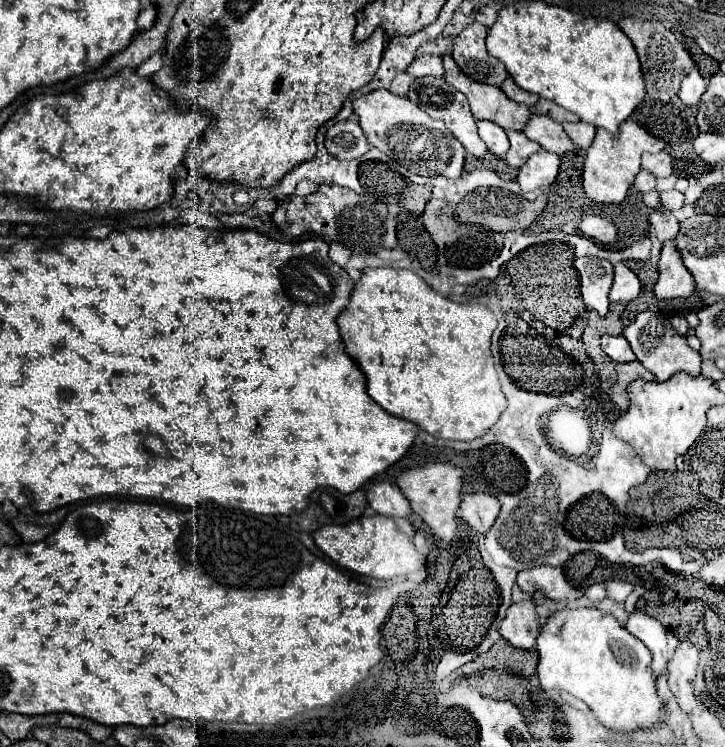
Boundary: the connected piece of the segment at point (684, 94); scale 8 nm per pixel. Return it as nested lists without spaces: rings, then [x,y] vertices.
[[[692,69],[690,75],[686,75],[682,79],[678,95],[680,95],[684,105],[698,105],[704,91],[706,91],[706,79],[698,73],[698,69]]]

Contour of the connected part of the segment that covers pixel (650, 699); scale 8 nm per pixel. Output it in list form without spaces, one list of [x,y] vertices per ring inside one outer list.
[[[574,607],[574,609],[558,609],[548,617],[542,625],[540,635],[536,639],[536,651],[540,651],[540,687],[544,691],[558,689],[566,691],[578,699],[582,699],[598,717],[612,731],[632,731],[636,727],[652,727],[664,721],[662,701],[656,695],[656,683],[652,679],[652,655],[648,647],[636,639],[628,629],[618,623],[618,619],[610,613],[602,613],[596,607]]]

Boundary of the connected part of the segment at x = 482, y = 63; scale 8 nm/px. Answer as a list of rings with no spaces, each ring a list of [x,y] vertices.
[[[470,23],[454,39],[452,57],[470,79],[488,85],[500,85],[508,77],[508,71],[498,59],[490,57],[486,49],[486,33],[488,29],[482,23]]]

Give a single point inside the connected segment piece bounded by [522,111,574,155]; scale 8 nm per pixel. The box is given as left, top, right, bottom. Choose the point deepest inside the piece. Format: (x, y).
(549, 133)

